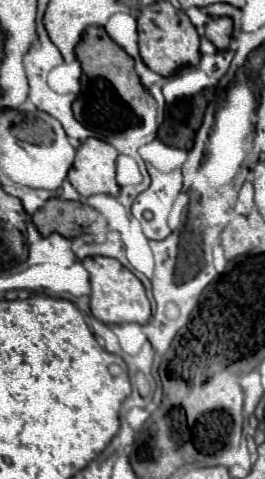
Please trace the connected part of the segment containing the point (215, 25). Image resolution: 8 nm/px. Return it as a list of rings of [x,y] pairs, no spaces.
[[[214,17],[206,23],[204,33],[216,49],[228,49],[230,37],[232,37],[232,19],[230,17]]]

